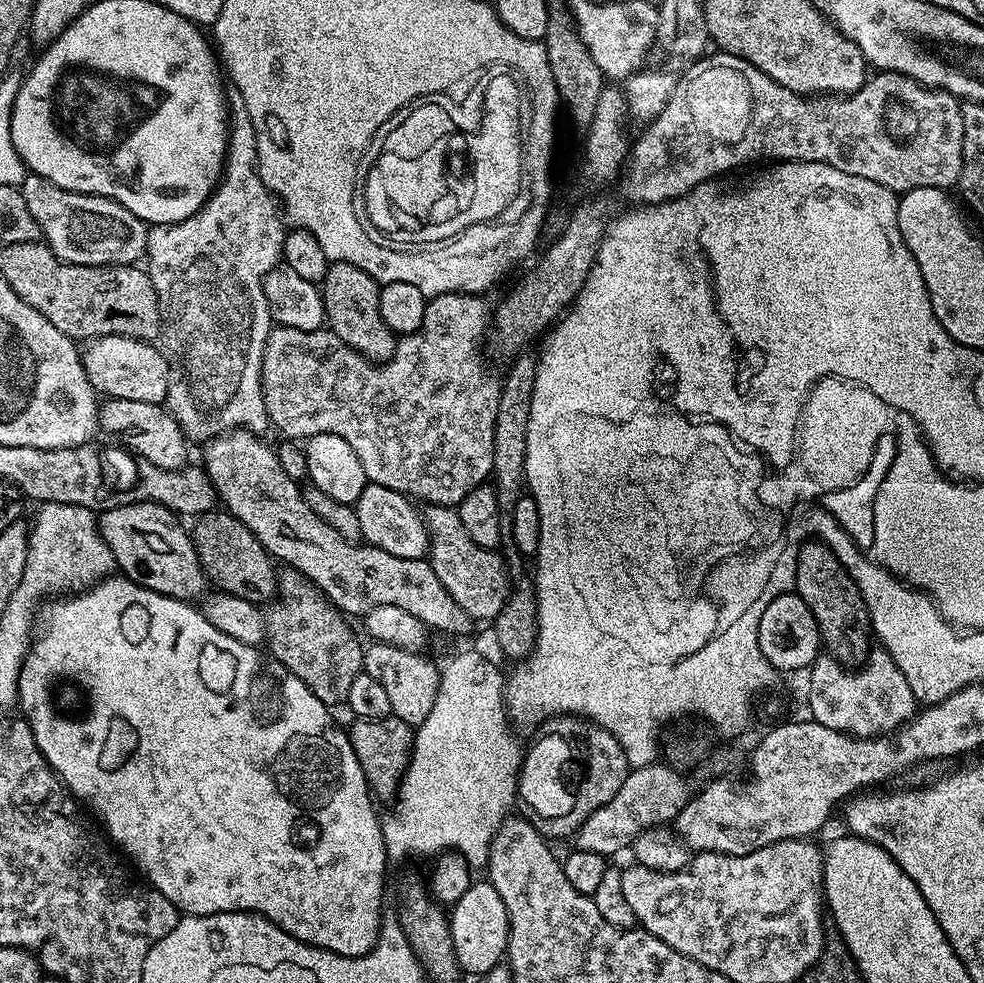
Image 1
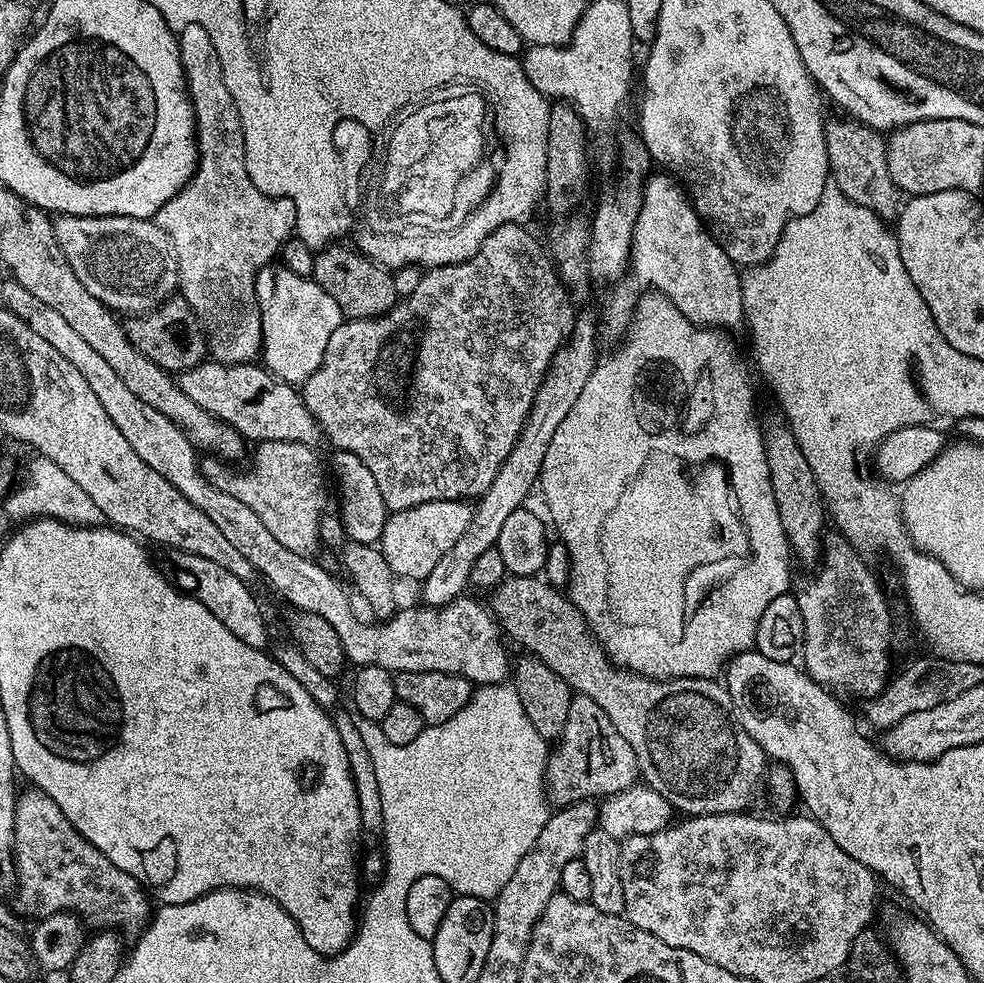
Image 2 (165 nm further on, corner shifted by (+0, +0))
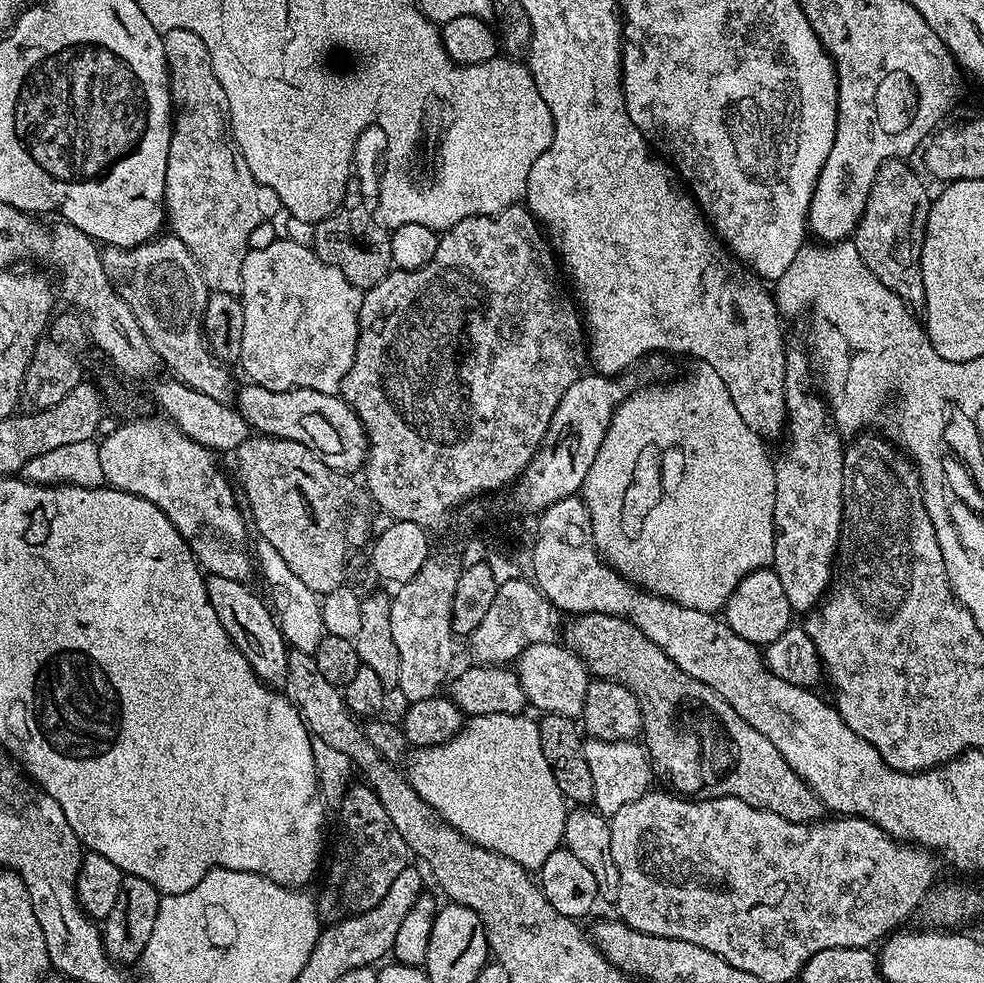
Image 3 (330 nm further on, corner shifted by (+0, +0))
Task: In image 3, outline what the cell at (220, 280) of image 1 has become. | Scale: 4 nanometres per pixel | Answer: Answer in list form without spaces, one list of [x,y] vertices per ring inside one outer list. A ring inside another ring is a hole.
[[[175,28],[165,32],[163,37],[164,53],[168,63],[168,88],[172,92],[172,106],[174,109],[170,154],[166,158],[166,186],[164,187],[166,224],[170,229],[171,235],[177,236],[186,246],[186,250],[190,250],[190,254],[198,262],[200,272],[204,275],[204,281],[208,283],[209,289],[212,292],[236,294],[239,293],[242,286],[242,262],[249,250],[248,239],[250,234],[254,234],[254,226],[262,226],[262,222],[272,220],[275,217],[275,212],[279,213],[281,211],[280,199],[278,194],[274,194],[274,190],[270,190],[270,186],[262,186],[262,182],[258,182],[258,178],[254,178],[254,174],[250,174],[250,166],[246,166],[246,162],[238,155],[233,141],[230,139],[226,90],[222,90],[221,84],[218,83],[218,74],[214,74],[214,66],[210,66],[210,50],[206,50],[206,42],[202,42],[202,38],[198,38],[198,34],[194,34],[194,30],[186,30],[185,28]]]

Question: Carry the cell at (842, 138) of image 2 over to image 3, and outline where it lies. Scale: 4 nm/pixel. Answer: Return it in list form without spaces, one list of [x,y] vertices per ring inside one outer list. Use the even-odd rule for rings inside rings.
[[[900,158],[888,160],[878,170],[854,233],[854,243],[858,258],[862,258],[870,274],[874,274],[882,286],[898,294],[898,298],[910,306],[920,306],[924,303],[920,251],[930,192],[928,196],[928,188],[916,177],[915,170],[904,164],[907,163]]]

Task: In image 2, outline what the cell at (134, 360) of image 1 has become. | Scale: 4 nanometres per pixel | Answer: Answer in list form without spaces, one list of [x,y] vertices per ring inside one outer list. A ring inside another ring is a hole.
[[[205,362],[175,377],[177,386],[198,402],[202,410],[226,422],[248,442],[273,440],[274,442],[298,442],[315,445],[322,433],[314,414],[306,410],[303,395],[285,380],[278,380],[259,363],[218,364]]]

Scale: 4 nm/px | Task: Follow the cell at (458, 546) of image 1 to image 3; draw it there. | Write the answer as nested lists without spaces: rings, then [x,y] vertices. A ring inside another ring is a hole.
[[[601,612],[576,614],[569,620],[572,621],[569,624],[567,621],[562,632],[563,643],[569,651],[584,662],[593,677],[625,684],[634,694],[634,698],[638,698],[638,706],[644,719],[642,743],[655,775],[659,779],[661,776],[673,793],[683,794],[688,798],[699,797],[702,800],[727,796],[738,798],[746,802],[746,806],[766,808],[770,814],[778,814],[778,818],[786,818],[795,824],[810,824],[825,815],[823,802],[788,765],[786,758],[778,754],[774,742],[758,734],[758,730],[754,730],[750,722],[742,719],[734,710],[734,706],[730,706],[730,702],[710,690],[710,686],[698,682],[698,678],[689,678],[681,668],[674,666],[668,655],[658,646],[654,646],[654,642],[650,642],[650,638],[646,638],[646,634],[638,630],[638,626],[634,626],[622,616]]]

